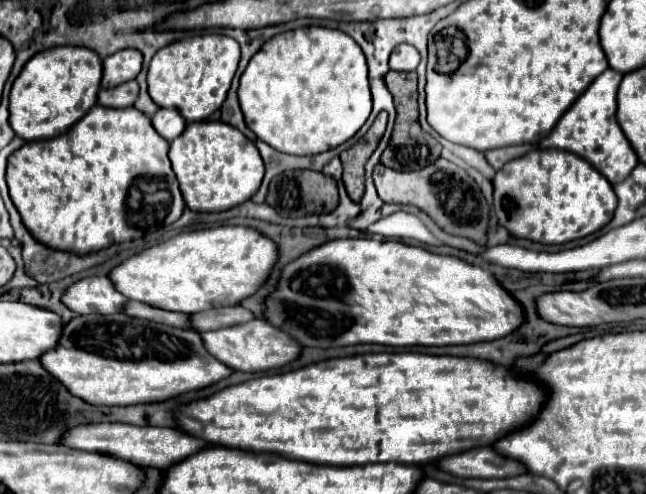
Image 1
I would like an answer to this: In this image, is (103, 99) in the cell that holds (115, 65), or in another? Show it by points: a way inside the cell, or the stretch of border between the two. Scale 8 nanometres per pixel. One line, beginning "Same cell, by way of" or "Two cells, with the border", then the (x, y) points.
Two cells, with the border (101, 89), (114, 88), (114, 86), (119, 86), (120, 84), (124, 84), (124, 82), (129, 82), (136, 79)

